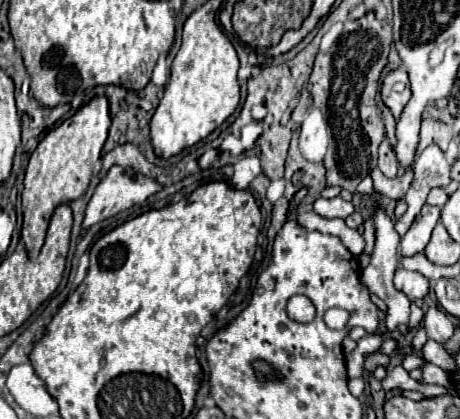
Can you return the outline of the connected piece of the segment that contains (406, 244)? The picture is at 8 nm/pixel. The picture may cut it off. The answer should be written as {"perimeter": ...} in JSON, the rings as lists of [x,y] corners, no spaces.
{"perimeter":[[[424,204],[420,216],[414,220],[410,230],[400,240],[400,254],[414,256],[414,254],[424,252],[426,244],[430,242],[430,234],[434,230],[434,226],[438,224],[438,220],[440,220],[440,208]]]}

